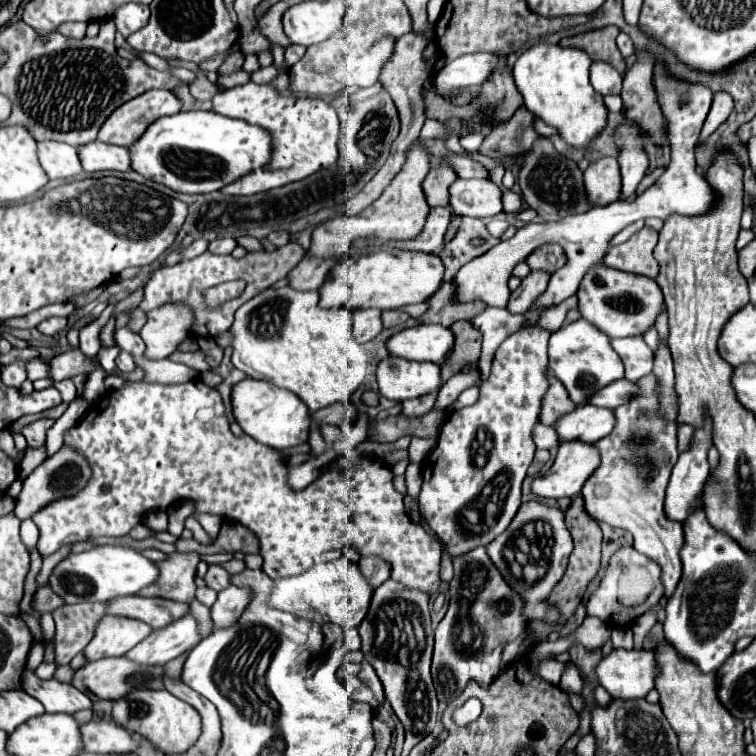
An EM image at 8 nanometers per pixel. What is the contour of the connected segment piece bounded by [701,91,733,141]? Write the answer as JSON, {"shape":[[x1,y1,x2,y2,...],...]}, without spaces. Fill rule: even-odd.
{"shape":[[723,91,721,93,715,93,711,111,709,111,709,115,705,119,705,125,703,125,703,131,701,131,701,141,705,137,709,137,729,117,731,109,733,109,733,99,729,97,729,93,723,93]]}

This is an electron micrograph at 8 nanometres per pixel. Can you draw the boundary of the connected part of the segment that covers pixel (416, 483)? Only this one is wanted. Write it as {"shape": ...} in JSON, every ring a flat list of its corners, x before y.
{"shape":[[410,463,405,472,405,482,407,487,407,494,418,501,423,477,422,467,420,464]]}

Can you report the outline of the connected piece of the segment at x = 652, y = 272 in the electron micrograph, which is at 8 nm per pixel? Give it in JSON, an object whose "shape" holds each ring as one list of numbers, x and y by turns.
{"shape":[[643,227,631,239,617,247,609,247,609,251,603,257,603,263,613,269,637,273,637,275,647,275,647,277,657,277,659,263,653,257,653,249,657,245,657,231,651,227]]}

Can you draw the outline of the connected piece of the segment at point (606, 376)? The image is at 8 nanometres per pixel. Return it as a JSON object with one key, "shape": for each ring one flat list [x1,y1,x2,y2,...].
{"shape":[[585,319,563,325,557,333,551,335,549,363,551,363,553,375,565,385,575,405,585,405,595,391,625,377,625,365,621,363,621,357,617,355,617,351,613,351,611,339]]}

